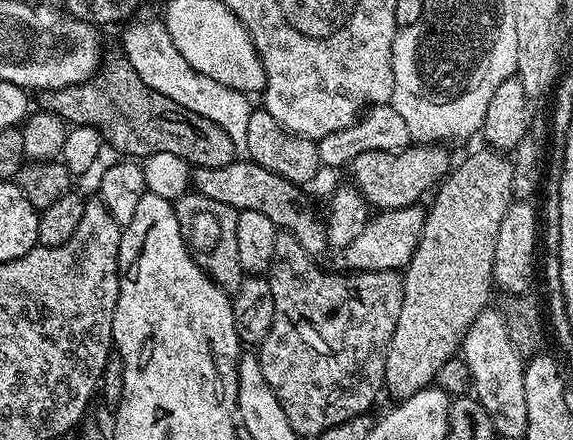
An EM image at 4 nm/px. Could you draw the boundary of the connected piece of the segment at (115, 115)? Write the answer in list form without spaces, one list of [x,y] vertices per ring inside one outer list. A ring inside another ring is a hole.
[[[115,50],[112,56],[110,53],[95,76],[84,84],[40,92],[37,99],[40,109],[57,114],[68,125],[96,128],[110,147],[112,144],[127,158],[172,153],[192,167],[216,168],[231,164],[237,156],[232,139],[221,126],[185,109],[185,106],[177,106],[173,98],[165,98],[165,94],[157,94],[157,90],[145,86],[119,50]]]

